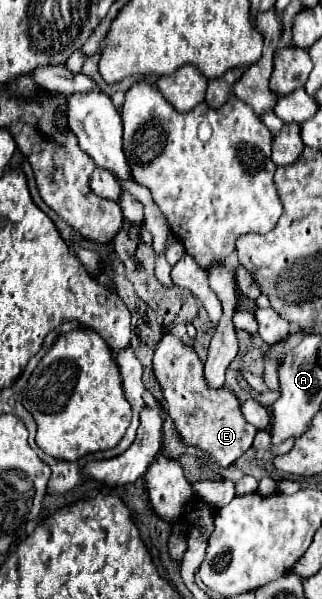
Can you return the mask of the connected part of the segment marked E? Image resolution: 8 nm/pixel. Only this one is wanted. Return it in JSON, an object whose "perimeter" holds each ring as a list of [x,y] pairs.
{"perimeter":[[[165,332],[153,356],[153,370],[163,388],[167,414],[173,418],[185,444],[209,452],[209,456],[215,458],[223,468],[233,464],[251,448],[257,430],[245,420],[237,394],[217,392],[205,382],[203,362],[197,358],[191,346],[185,346],[171,332]]]}

